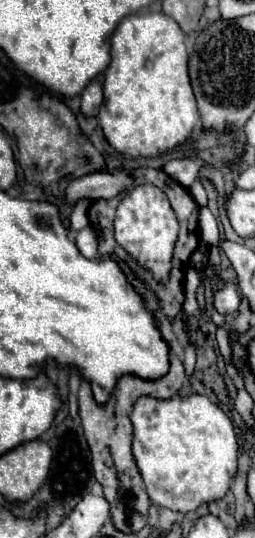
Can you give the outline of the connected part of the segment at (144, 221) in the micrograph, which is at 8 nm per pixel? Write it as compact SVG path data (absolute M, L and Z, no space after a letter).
M152 185L134 187L118 205L114 219L116 241L140 263L146 265L158 281L166 281L172 267L172 249L178 237L178 221L168 203L168 197Z

